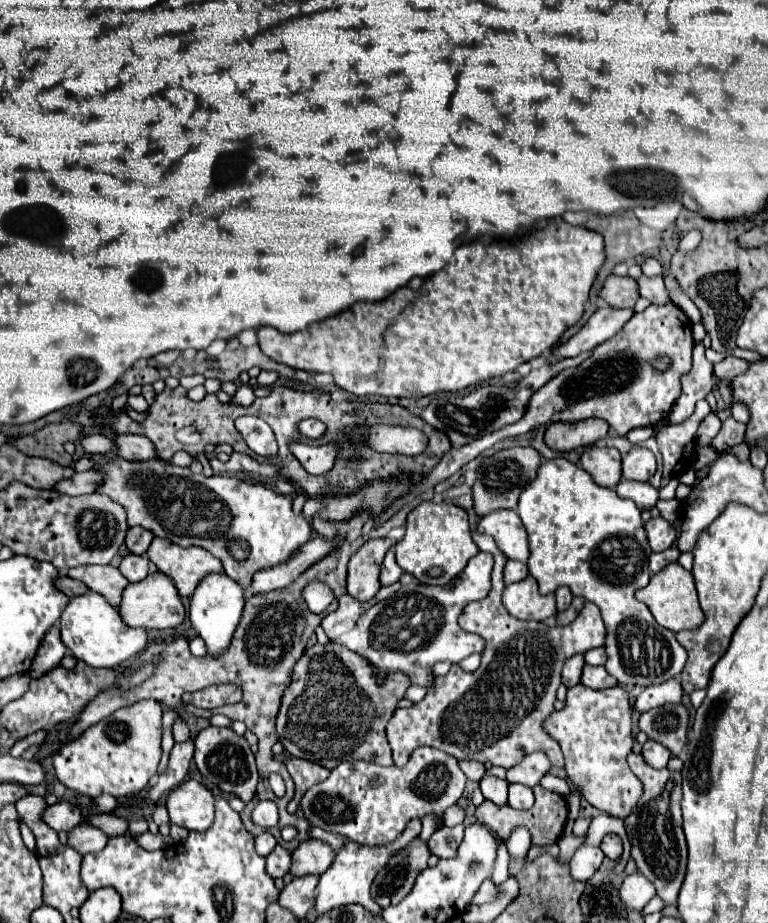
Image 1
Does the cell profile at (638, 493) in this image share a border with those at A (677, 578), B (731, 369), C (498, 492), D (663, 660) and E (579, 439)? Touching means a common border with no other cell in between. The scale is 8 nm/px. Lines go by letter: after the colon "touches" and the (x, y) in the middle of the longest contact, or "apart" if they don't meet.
A: apart
B: apart
C: apart
D: touches (627, 498)
E: apart

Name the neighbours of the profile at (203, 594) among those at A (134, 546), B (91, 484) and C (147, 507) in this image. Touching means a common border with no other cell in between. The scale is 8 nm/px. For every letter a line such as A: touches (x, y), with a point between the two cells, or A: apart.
A: apart
B: apart
C: touches (233, 580)

